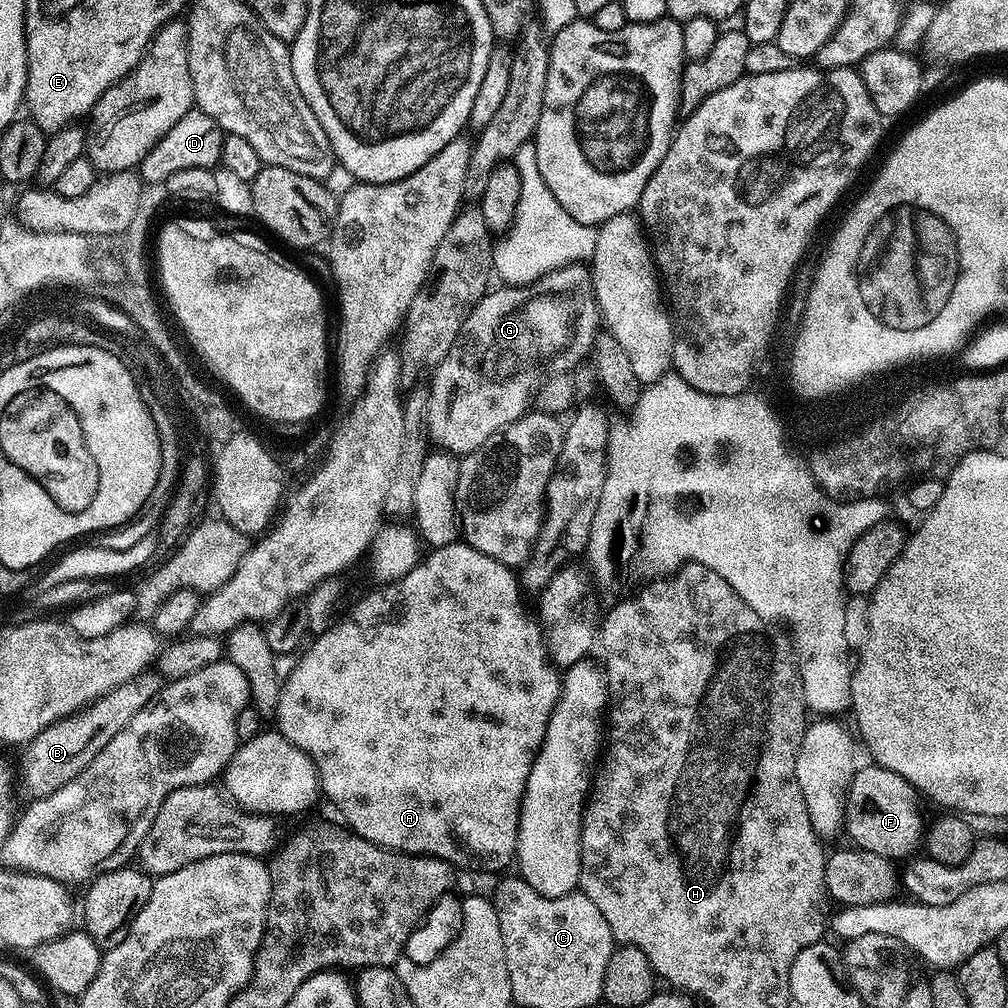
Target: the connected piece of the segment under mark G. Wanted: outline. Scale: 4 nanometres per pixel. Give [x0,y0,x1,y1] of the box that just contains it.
[427,263,602,458]

